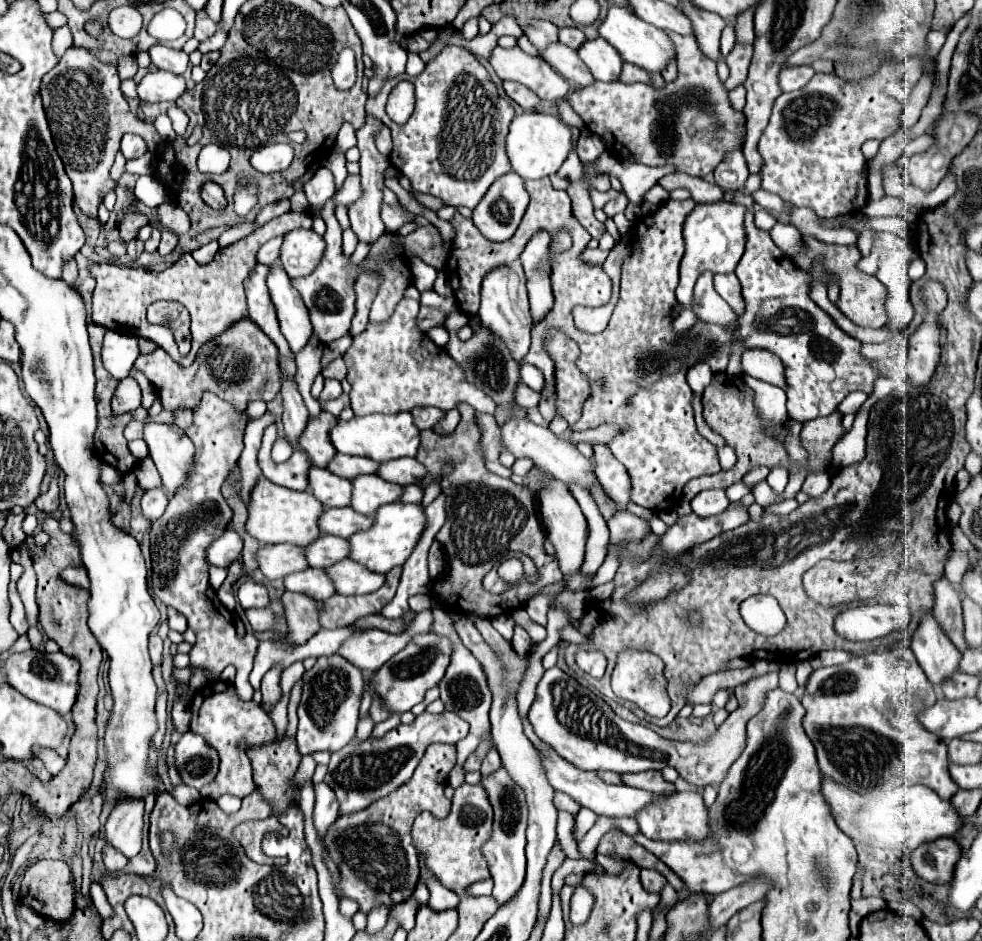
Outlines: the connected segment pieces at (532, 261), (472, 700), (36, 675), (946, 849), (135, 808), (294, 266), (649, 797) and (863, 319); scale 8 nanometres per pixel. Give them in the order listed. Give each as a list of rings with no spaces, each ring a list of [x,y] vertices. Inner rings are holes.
[[[542,229],[542,231],[534,233],[534,237],[528,241],[526,249],[520,255],[524,271],[526,271],[526,279],[528,279],[530,315],[532,315],[534,325],[538,321],[542,321],[554,305],[550,273],[548,273],[548,267],[546,267],[548,243],[550,243],[550,235]]]
[[[434,609],[434,625],[432,629],[440,635],[446,635],[450,637],[452,645],[454,645],[454,653],[452,653],[452,663],[444,675],[444,679],[440,681],[440,699],[444,703],[444,707],[448,711],[454,711],[458,713],[464,721],[468,721],[472,727],[470,727],[470,733],[464,741],[460,741],[456,745],[458,749],[458,763],[462,765],[466,761],[466,757],[476,749],[476,745],[480,745],[480,741],[490,735],[490,721],[488,721],[488,711],[490,711],[490,703],[492,703],[492,693],[490,693],[490,687],[486,683],[486,675],[484,675],[484,669],[482,665],[478,663],[478,659],[462,645],[456,629],[454,629],[454,623],[450,621],[450,617],[446,615],[446,611],[442,609]]]
[[[28,649],[26,653],[16,653],[12,655],[6,663],[4,663],[4,669],[6,669],[6,677],[8,677],[8,683],[18,689],[24,697],[44,705],[44,707],[50,707],[54,709],[56,713],[60,715],[66,715],[76,697],[78,697],[78,661],[62,651],[56,651],[56,653],[48,653],[48,657],[36,649]]]
[[[940,837],[936,841],[920,845],[912,853],[912,867],[928,883],[950,883],[960,853],[962,849],[954,839]]]
[[[122,797],[106,821],[106,841],[126,857],[140,853],[144,799]]]
[[[296,229],[286,233],[282,245],[282,267],[290,277],[304,277],[310,275],[318,263],[322,261],[326,243],[324,239],[312,229]]]
[[[556,753],[542,755],[542,765],[548,777],[548,783],[562,793],[568,793],[576,803],[580,803],[582,807],[592,809],[596,815],[608,815],[608,817],[636,817],[638,811],[644,809],[644,805],[648,807],[654,801],[654,795],[644,791],[644,789],[634,789],[628,785],[608,785],[604,781],[600,781],[596,777],[596,773],[592,771],[580,771],[574,765],[570,765],[568,761],[562,761]]]
[[[804,237],[806,241],[806,253],[796,257],[794,263],[800,267],[800,269],[806,269],[810,271],[812,267],[812,261],[822,255],[824,257],[824,265],[826,265],[826,271],[830,275],[830,279],[838,277],[838,285],[840,285],[840,297],[836,301],[838,309],[848,317],[852,319],[856,325],[860,327],[870,327],[870,329],[882,329],[888,321],[888,313],[886,313],[886,307],[884,307],[884,299],[886,299],[886,293],[878,291],[878,281],[862,271],[856,269],[856,263],[858,259],[862,257],[858,247],[856,245],[828,245],[828,243],[822,243],[818,239],[812,239],[812,237]]]

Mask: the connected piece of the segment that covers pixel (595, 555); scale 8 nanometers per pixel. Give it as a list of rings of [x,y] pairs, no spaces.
[[[570,483],[567,485],[573,497],[580,503],[582,513],[588,519],[588,543],[586,543],[586,559],[584,565],[580,569],[580,573],[588,579],[594,577],[594,573],[598,571],[598,567],[602,565],[604,557],[606,557],[606,547],[608,547],[608,527],[606,521],[596,505],[596,501],[592,501],[592,497],[586,493],[579,485]]]

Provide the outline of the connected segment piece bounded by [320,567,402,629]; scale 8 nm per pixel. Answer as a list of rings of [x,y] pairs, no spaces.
[[[402,567],[392,569],[392,573],[388,573],[386,577],[386,583],[378,591],[368,595],[352,595],[352,597],[344,597],[338,593],[332,595],[326,603],[322,603],[324,605],[320,617],[322,629],[338,629],[354,623],[358,617],[380,613],[382,607],[392,601],[396,587],[400,583],[400,575],[402,575]]]

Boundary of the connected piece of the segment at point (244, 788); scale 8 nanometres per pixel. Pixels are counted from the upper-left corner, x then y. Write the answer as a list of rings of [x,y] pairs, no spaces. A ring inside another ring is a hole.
[[[222,680],[210,681],[204,689],[197,691],[192,699],[190,711],[192,711],[190,731],[200,733],[220,755],[220,771],[214,783],[206,785],[200,791],[200,795],[212,801],[222,797],[224,793],[236,795],[240,799],[250,795],[256,789],[256,785],[252,781],[252,765],[246,751],[250,747],[260,747],[276,739],[276,729],[272,719],[254,701],[240,701],[236,697],[234,685]]]

